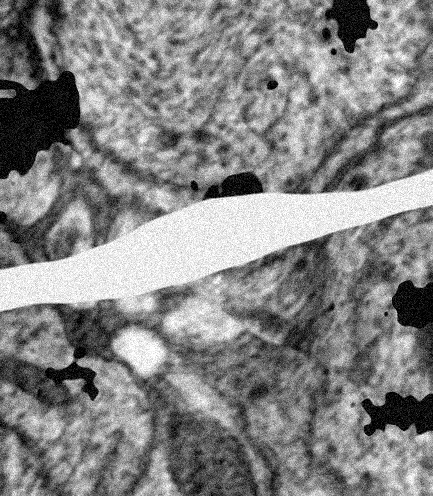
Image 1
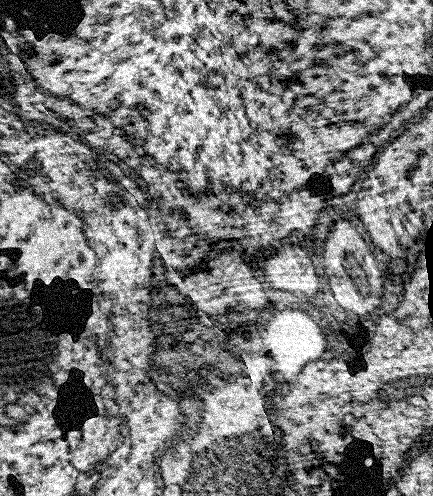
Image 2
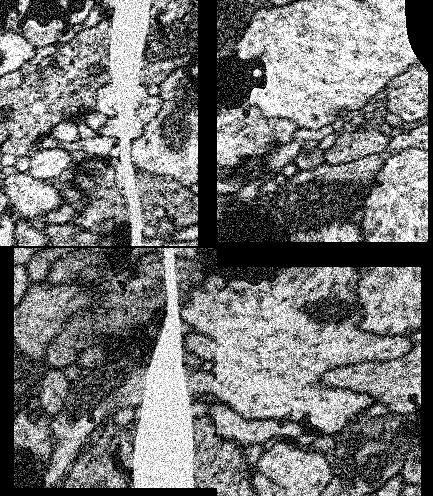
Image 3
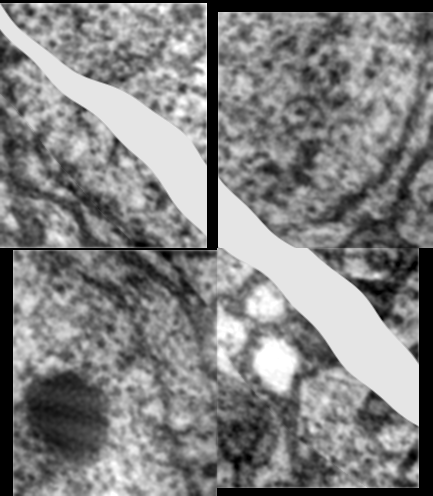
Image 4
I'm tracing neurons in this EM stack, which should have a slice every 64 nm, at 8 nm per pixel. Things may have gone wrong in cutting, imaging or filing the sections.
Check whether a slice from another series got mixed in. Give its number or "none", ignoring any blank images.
3

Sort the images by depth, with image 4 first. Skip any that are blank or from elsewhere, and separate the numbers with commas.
4, 1, 2

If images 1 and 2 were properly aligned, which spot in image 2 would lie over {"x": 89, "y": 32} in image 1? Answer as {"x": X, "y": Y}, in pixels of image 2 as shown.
{"x": 394, "y": 46}

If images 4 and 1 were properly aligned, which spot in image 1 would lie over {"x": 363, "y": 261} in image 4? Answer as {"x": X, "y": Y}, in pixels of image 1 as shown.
{"x": 76, "y": 247}

